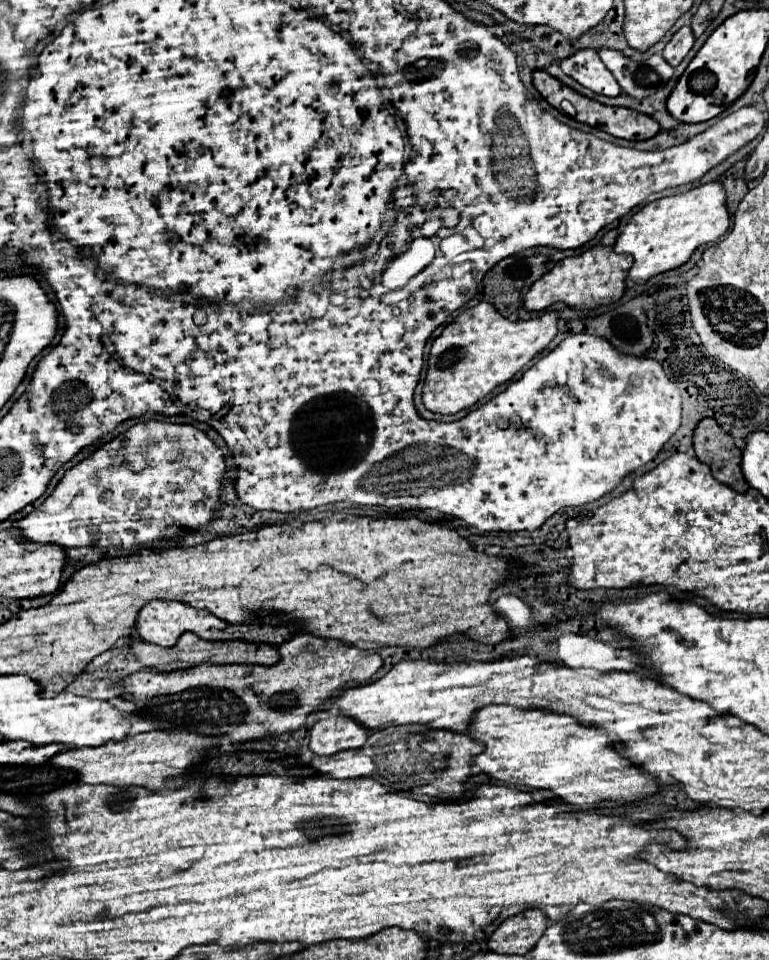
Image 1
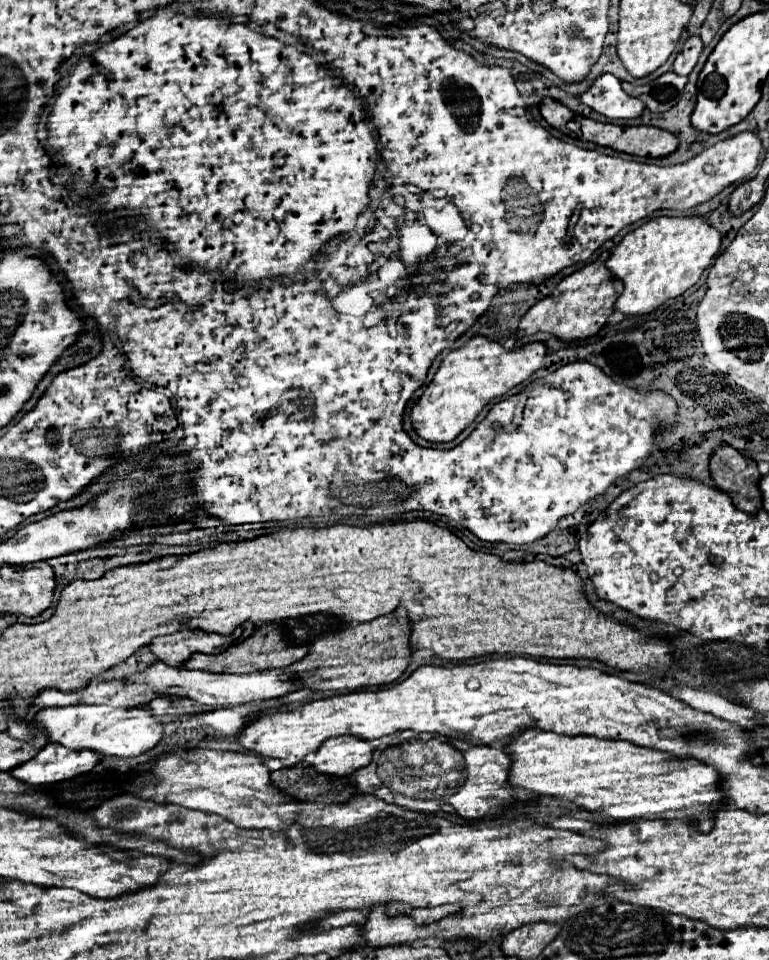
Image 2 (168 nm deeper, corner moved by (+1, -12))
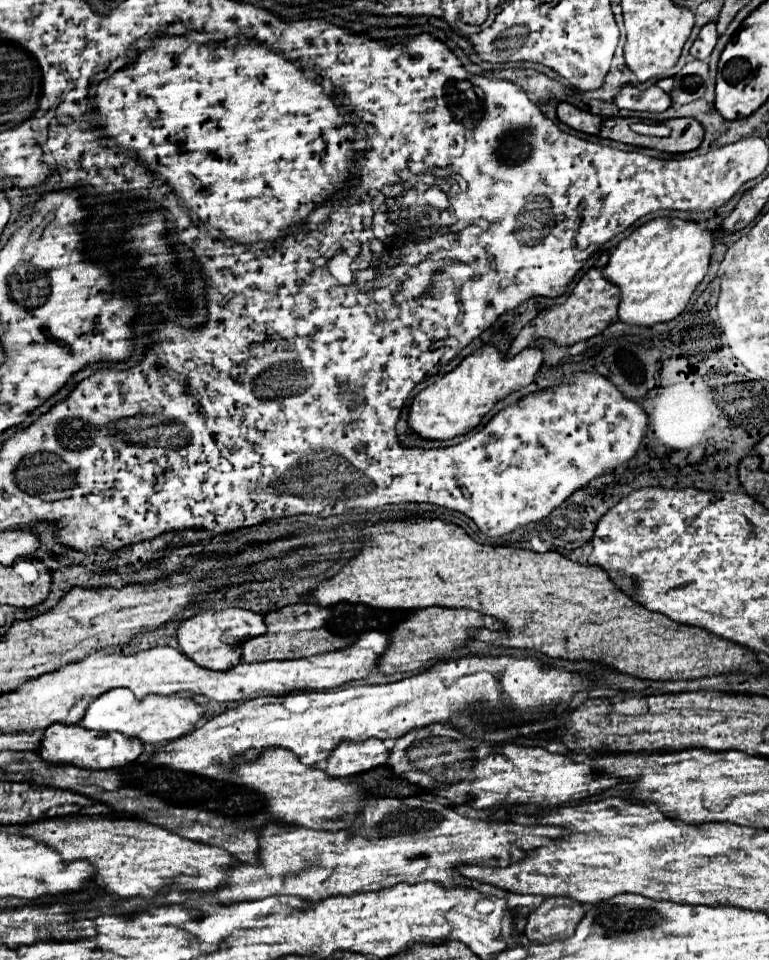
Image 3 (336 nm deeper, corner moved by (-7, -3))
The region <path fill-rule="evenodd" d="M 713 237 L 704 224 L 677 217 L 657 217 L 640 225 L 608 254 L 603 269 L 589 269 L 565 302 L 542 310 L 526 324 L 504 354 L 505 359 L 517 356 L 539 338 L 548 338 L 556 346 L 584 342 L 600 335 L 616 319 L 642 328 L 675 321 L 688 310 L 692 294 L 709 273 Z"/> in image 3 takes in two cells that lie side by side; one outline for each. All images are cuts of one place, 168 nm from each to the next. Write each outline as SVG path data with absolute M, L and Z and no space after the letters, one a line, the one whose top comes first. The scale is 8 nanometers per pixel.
M657 217L640 225L628 238L619 242L608 254L608 263L601 269L604 278L618 286L621 292L616 319L630 326L656 328L656 324L675 321L677 316L687 311L692 294L709 273L713 237L713 232L705 229L704 224L677 217Z
M592 267L585 272L582 279L575 285L574 291L565 302L542 310L538 316L526 324L517 338L512 341L505 359L517 356L525 348L532 346L534 340L548 338L556 346L572 346L584 342L593 336L600 335L617 317L621 292L618 286L604 278L601 269Z

